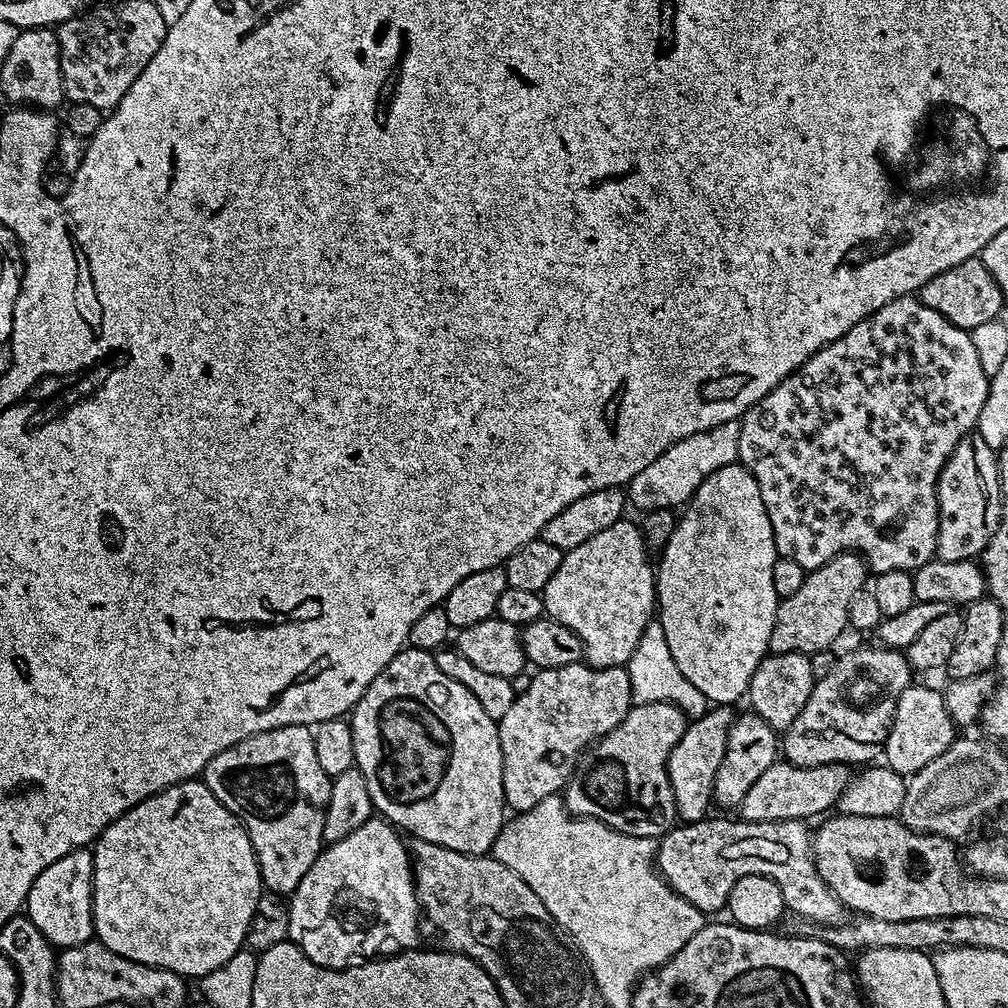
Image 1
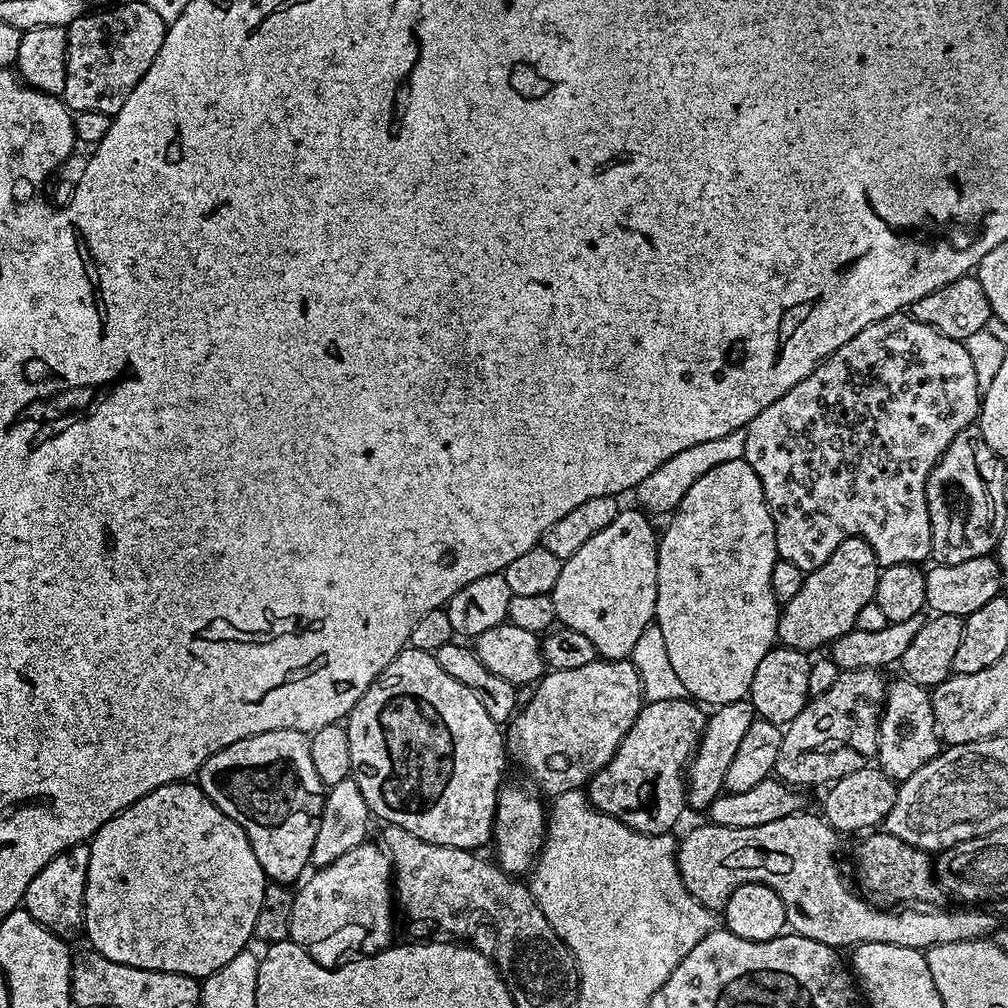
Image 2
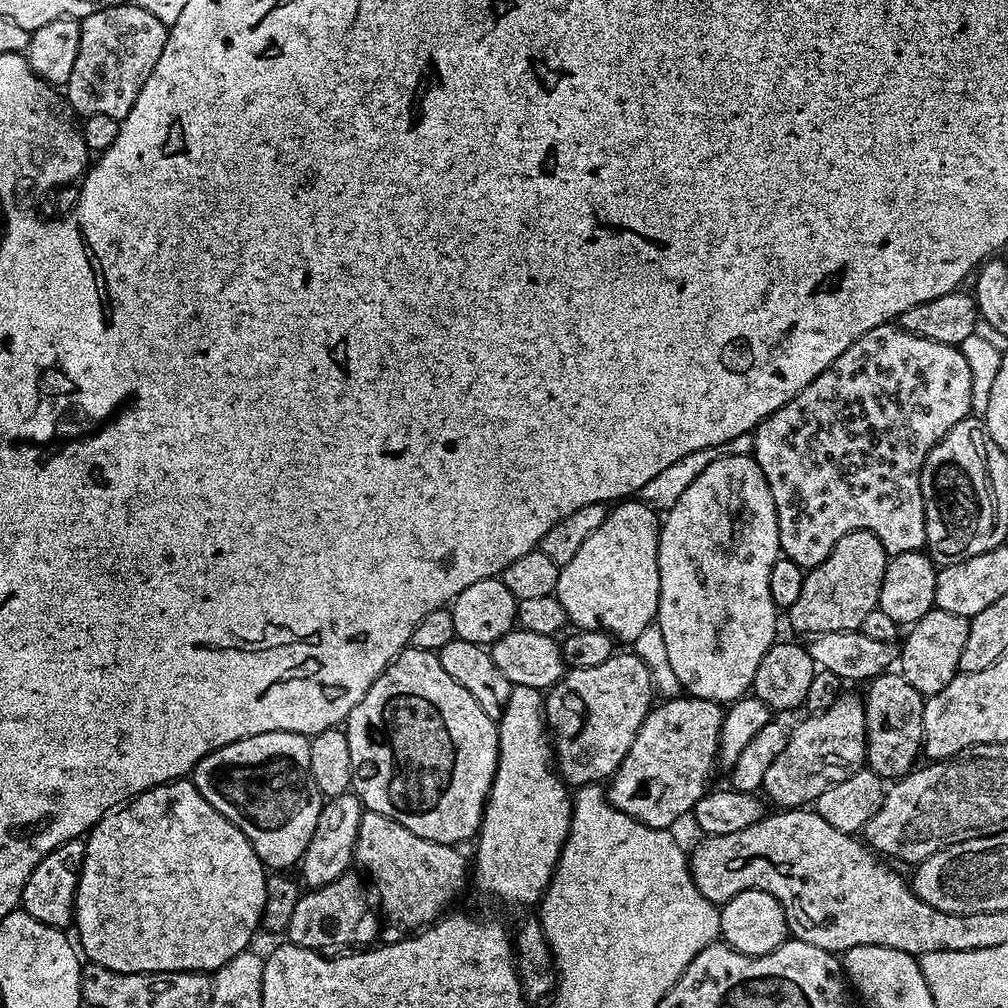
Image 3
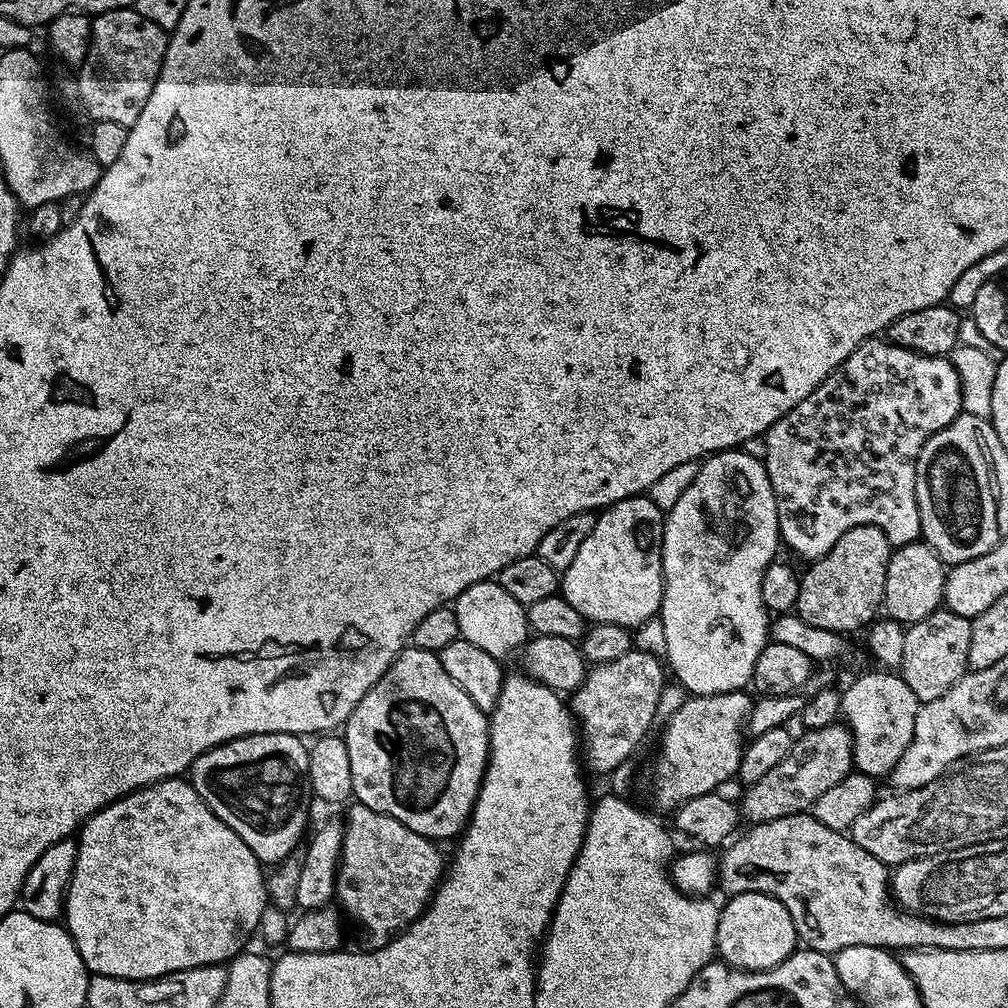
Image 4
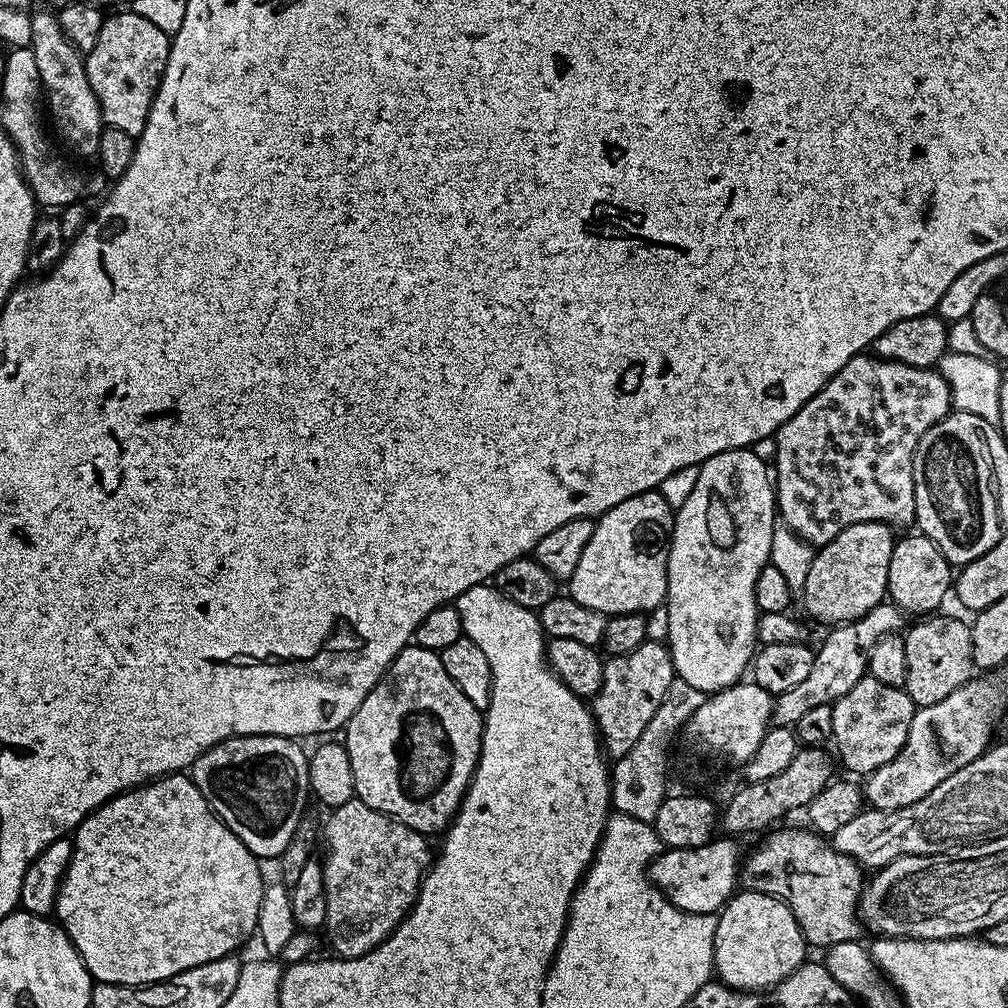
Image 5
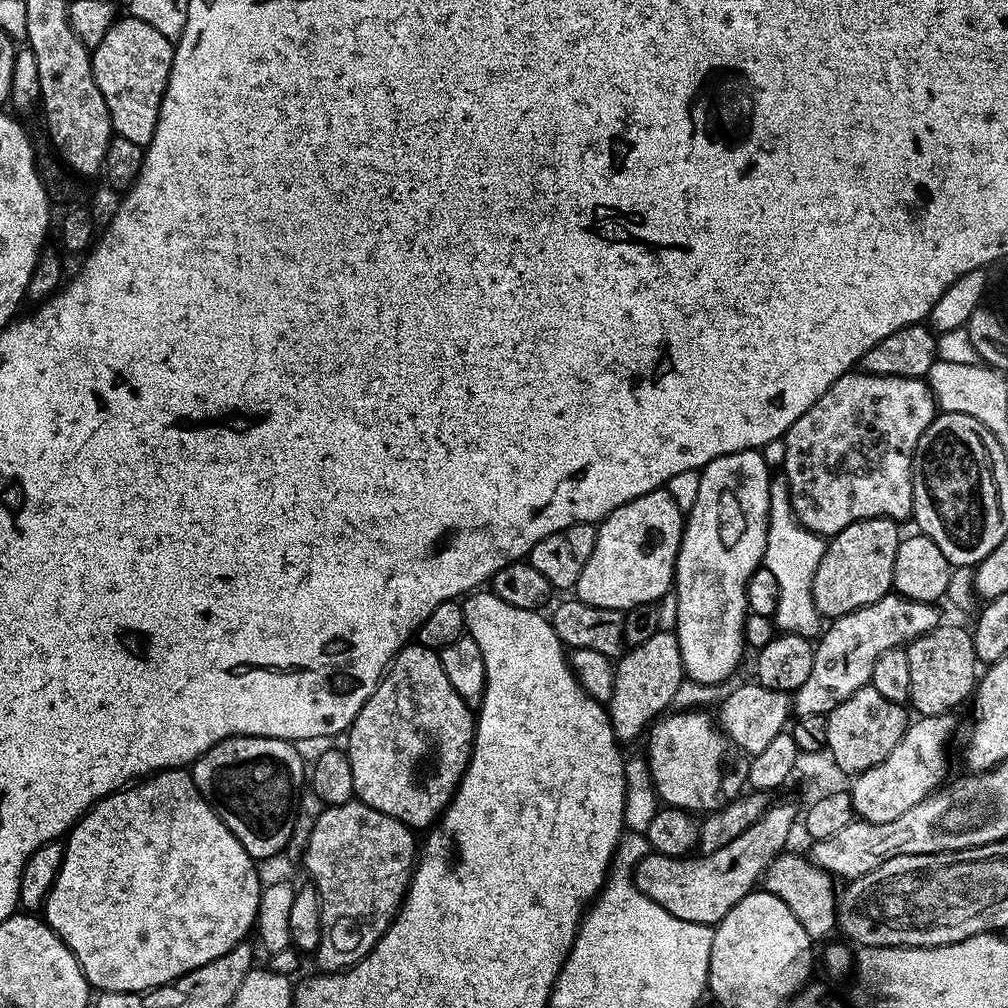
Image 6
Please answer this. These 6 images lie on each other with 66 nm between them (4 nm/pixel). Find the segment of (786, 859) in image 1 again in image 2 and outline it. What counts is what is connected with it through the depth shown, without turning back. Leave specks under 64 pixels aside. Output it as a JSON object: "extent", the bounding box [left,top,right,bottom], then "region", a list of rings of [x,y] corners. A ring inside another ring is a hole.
{"extent":[676,810,998,950],"region":[[[801,810],[793,812],[786,818],[778,818],[778,822],[766,822],[766,826],[746,826],[745,828],[718,826],[711,822],[703,823],[697,828],[690,829],[684,837],[682,835],[679,837],[676,865],[686,890],[709,910],[723,909],[730,894],[734,894],[738,886],[750,882],[765,884],[774,890],[774,894],[778,894],[778,898],[782,898],[782,906],[786,906],[787,927],[795,935],[828,944],[837,950],[844,950],[844,947],[847,949],[849,946],[866,942],[886,942],[907,948],[927,950],[939,944],[982,940],[989,934],[995,933],[998,927],[997,917],[983,912],[980,909],[983,907],[980,906],[969,908],[956,906],[960,908],[952,908],[949,912],[919,912],[919,907],[916,906],[904,906],[899,911],[885,910],[880,906],[873,907],[851,883],[844,884],[840,864],[836,861],[838,833],[836,829],[829,826],[823,815],[811,816],[807,810]]]}

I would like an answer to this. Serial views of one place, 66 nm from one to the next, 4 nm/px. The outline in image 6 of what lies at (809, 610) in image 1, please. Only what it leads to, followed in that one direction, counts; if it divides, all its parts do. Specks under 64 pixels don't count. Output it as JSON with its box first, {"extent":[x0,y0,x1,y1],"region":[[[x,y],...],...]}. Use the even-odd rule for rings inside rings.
{"extent":[812,516,902,617],"region":[[[879,516],[854,522],[827,541],[812,586],[814,606],[821,617],[845,616],[893,591],[894,554],[898,554],[902,539],[900,528],[897,521]]]}

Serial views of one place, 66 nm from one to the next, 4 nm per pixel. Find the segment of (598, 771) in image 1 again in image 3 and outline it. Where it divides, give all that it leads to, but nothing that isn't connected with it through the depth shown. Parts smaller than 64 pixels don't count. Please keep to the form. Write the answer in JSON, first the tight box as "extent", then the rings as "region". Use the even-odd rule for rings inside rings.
{"extent":[606,694,724,829],"region":[[[687,694],[657,703],[646,714],[634,746],[630,746],[626,758],[610,777],[606,788],[610,803],[622,814],[630,814],[630,818],[651,828],[671,829],[687,812],[689,815],[709,791],[708,779],[712,764],[714,768],[718,760],[724,713],[717,701]]]}

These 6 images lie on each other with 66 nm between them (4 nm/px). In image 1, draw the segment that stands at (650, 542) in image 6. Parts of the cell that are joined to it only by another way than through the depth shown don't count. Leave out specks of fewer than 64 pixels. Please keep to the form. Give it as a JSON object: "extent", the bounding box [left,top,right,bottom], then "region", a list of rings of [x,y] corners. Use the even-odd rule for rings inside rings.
{"extent":[542,518,658,668],"region":[[[621,518],[614,526],[606,526],[602,534],[594,534],[590,542],[566,552],[554,578],[546,582],[542,593],[545,613],[582,638],[584,660],[593,668],[627,665],[642,630],[653,619],[658,601],[656,574],[653,561],[648,561],[648,551],[641,525]]]}

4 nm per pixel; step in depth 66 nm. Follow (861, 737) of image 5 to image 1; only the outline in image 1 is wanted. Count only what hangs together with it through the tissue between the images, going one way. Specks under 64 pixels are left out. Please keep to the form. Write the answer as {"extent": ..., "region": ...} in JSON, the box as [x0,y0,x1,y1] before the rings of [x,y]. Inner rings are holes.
{"extent":[882,682,958,778],"region":[[[916,682],[898,698],[892,725],[888,728],[888,741],[882,745],[882,756],[883,759],[888,759],[885,760],[887,767],[907,778],[938,758],[938,754],[945,752],[957,736],[958,728],[946,710],[943,691],[935,692],[934,689]]]}

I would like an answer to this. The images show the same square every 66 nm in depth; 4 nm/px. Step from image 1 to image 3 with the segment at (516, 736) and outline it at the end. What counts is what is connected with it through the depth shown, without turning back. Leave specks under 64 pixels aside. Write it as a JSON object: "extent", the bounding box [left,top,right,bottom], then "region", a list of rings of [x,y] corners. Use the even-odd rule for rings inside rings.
{"extent":[542,651,654,785],"region":[[[617,651],[606,658],[602,666],[565,671],[564,677],[554,687],[547,689],[542,700],[546,728],[554,745],[554,764],[565,785],[600,784],[612,777],[622,758],[626,758],[630,746],[634,746],[634,738],[653,704],[654,689],[650,670],[646,670],[646,662],[642,662],[635,651]]]}

